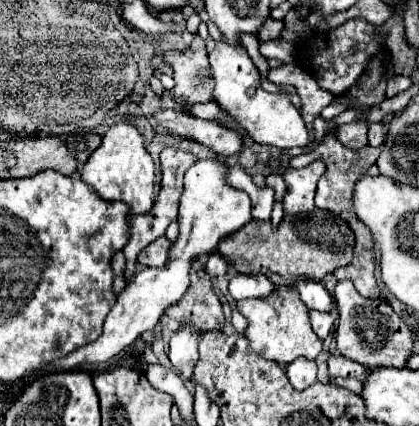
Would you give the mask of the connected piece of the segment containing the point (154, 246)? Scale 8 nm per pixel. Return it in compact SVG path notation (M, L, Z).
M160 237L158 241L150 243L140 255L138 255L138 263L140 265L146 265L146 267L160 267L166 263L166 255L168 255L168 249L170 249L170 241Z

